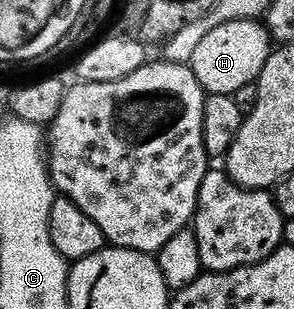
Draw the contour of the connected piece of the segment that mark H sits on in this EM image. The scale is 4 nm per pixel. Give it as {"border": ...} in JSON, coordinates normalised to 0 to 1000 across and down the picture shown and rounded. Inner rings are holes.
{"border":[[[864,58],[779,65],[707,97],[707,110],[694,110],[680,136],[667,136],[667,162],[653,162],[653,188],[639,210],[701,304],[731,298],[779,311],[816,291],[816,278],[874,262],[918,165],[925,133],[901,74]]]}

